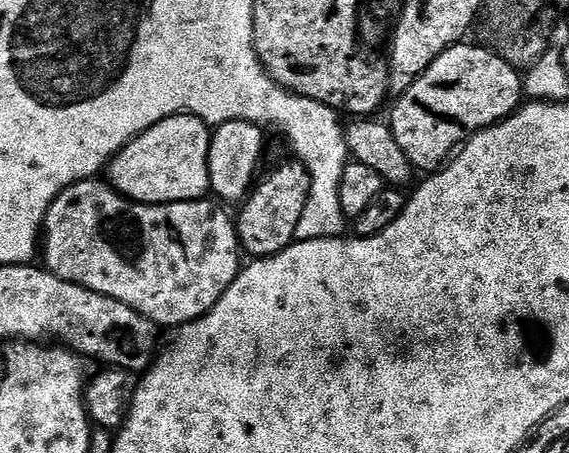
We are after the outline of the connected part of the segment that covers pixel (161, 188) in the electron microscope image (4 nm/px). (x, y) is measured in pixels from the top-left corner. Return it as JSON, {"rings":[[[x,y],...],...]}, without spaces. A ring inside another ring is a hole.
{"rings":[[[192,114],[168,116],[129,141],[107,165],[108,183],[138,204],[174,204],[210,195],[209,137],[204,120]]]}

